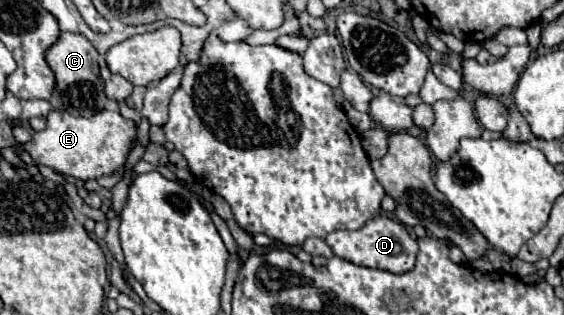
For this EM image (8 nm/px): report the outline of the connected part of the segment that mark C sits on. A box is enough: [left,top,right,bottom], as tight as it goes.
[46,32,106,116]

